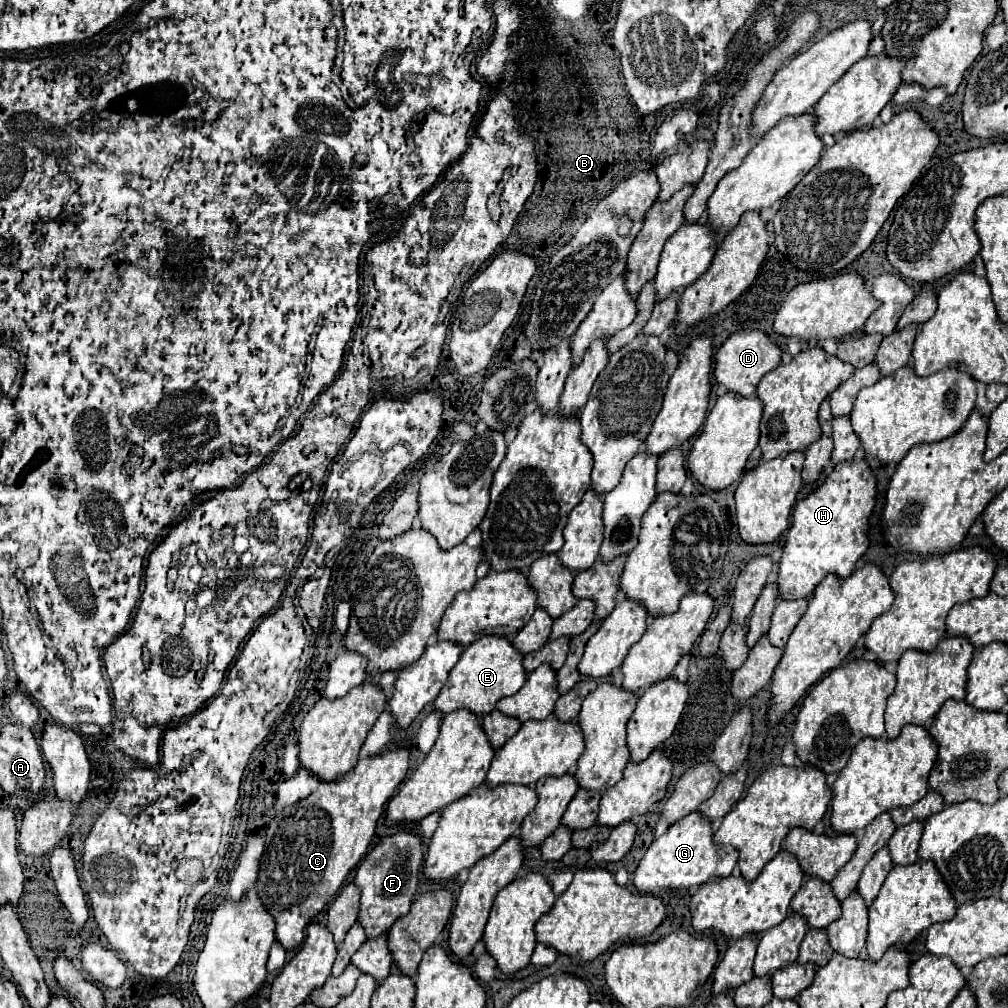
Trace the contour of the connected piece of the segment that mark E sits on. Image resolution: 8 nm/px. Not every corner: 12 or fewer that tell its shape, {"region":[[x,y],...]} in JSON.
{"region":[[506,637],[468,645],[434,701],[482,717],[526,681]]}

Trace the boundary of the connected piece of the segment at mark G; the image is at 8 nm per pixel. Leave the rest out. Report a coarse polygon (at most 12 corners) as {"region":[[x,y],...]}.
{"region":[[686,815],[634,871],[640,893],[732,875],[738,855]]}

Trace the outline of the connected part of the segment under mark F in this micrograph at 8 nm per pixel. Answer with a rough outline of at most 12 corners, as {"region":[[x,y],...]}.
{"region":[[380,841],[360,863],[358,923],[368,939],[408,915],[422,841]]}

